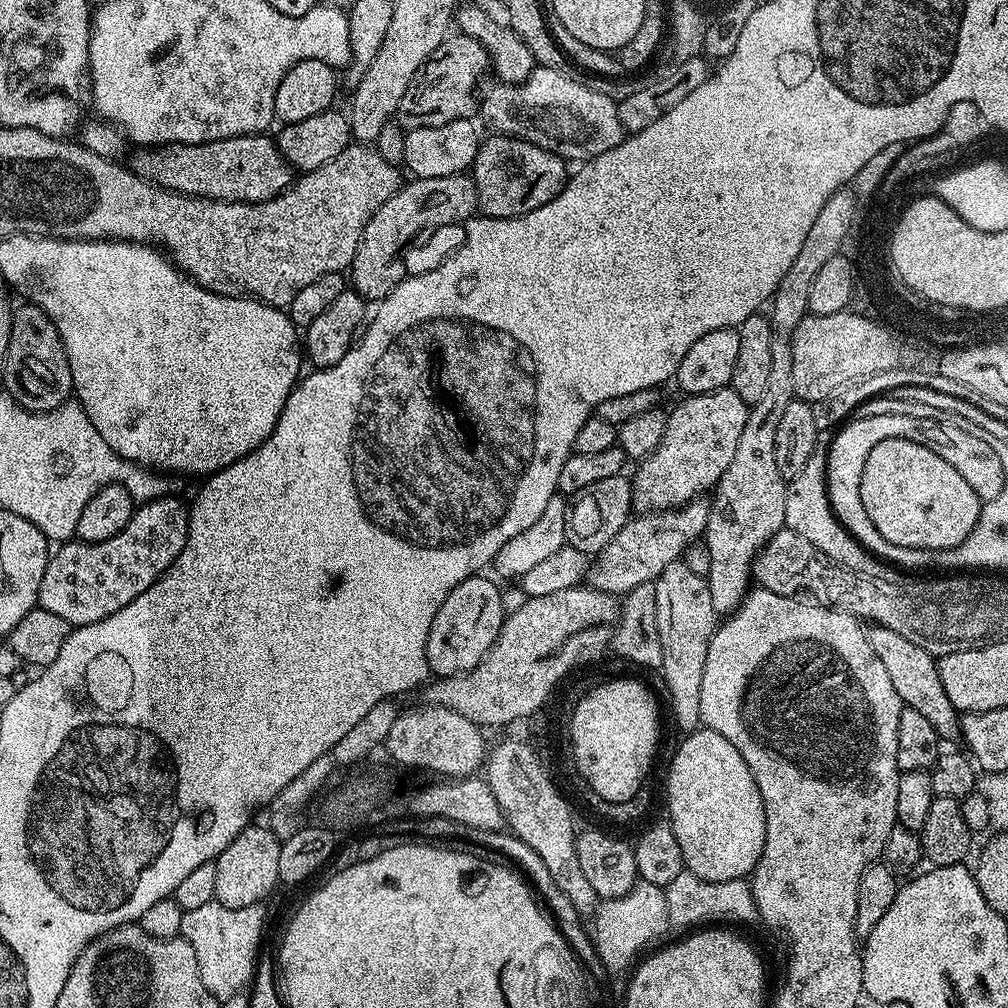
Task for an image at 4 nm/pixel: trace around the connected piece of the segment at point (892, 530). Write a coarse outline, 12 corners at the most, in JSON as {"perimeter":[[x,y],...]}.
{"perimeter":[[878,442],[862,506],[894,546],[943,554],[979,520],[927,444]]}

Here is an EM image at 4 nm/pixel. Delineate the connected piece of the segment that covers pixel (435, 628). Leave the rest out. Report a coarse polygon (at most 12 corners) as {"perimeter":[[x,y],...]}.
{"perimeter":[[466,578],[426,642],[437,677],[472,672],[496,644],[506,607],[495,579]]}

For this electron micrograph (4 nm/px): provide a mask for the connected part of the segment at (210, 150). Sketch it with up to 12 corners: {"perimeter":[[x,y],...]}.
{"perimeter":[[268,134],[144,146],[135,176],[260,204],[294,169]]}

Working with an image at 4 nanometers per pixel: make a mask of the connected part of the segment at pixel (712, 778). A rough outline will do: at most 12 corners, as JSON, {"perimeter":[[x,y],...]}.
{"perimeter":[[687,733],[668,764],[684,867],[751,877],[766,810],[722,734]]}

